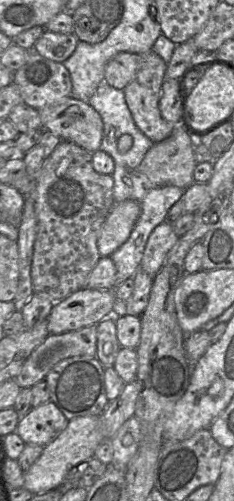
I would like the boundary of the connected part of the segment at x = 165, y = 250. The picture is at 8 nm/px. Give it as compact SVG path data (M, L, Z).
M164 221L156 226L147 240L140 268L154 278L178 239L172 223Z

